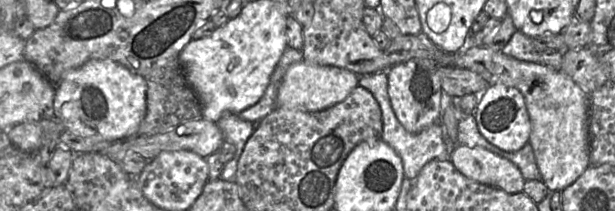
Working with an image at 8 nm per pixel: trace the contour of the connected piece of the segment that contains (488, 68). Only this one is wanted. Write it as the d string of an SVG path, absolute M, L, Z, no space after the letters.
M464 46L454 53L454 66L465 68L480 75L488 85L505 84L517 88L524 96L531 121L529 143L533 148L542 181L549 191L563 191L575 182L590 165L589 107L590 94L580 88L569 76L541 63L520 61L486 47Z

